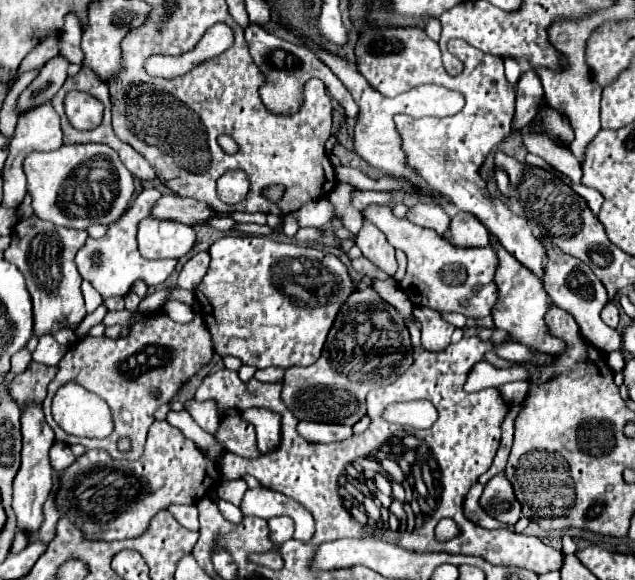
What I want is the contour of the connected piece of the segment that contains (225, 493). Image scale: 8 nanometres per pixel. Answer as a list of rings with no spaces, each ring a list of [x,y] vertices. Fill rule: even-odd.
[[[236,479],[236,481],[222,481],[218,487],[218,497],[224,501],[230,501],[232,505],[240,505],[242,495],[246,493],[248,485],[244,479]]]

